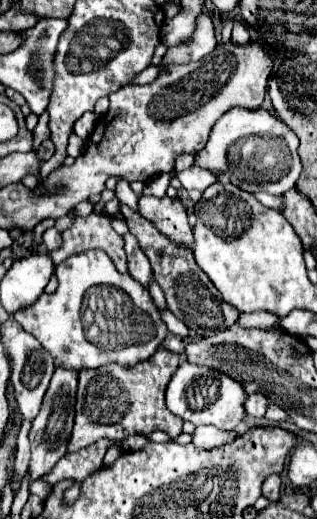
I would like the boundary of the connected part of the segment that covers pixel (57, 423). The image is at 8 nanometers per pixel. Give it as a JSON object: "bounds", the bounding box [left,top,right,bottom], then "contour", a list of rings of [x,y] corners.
{"bounds":[29,367,77,483],"contour":[[[57,367],[49,389],[45,393],[45,401],[41,405],[41,413],[33,421],[29,429],[29,441],[31,441],[31,461],[29,461],[29,483],[39,481],[53,469],[53,465],[65,457],[67,443],[73,431],[73,419],[75,419],[75,393],[77,393],[77,371],[67,371]]]}

